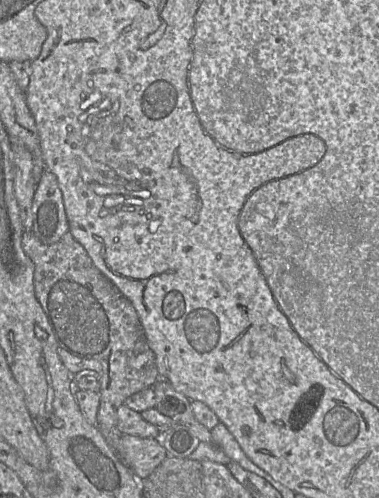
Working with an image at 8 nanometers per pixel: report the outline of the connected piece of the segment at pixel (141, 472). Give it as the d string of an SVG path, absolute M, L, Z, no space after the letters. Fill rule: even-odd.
M133 435L120 437L117 454L139 481L147 478L167 457L161 439Z

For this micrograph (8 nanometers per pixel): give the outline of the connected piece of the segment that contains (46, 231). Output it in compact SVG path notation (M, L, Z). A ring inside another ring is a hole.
M45 170L32 203L32 232L45 244L58 242L69 231L62 191L56 176Z

